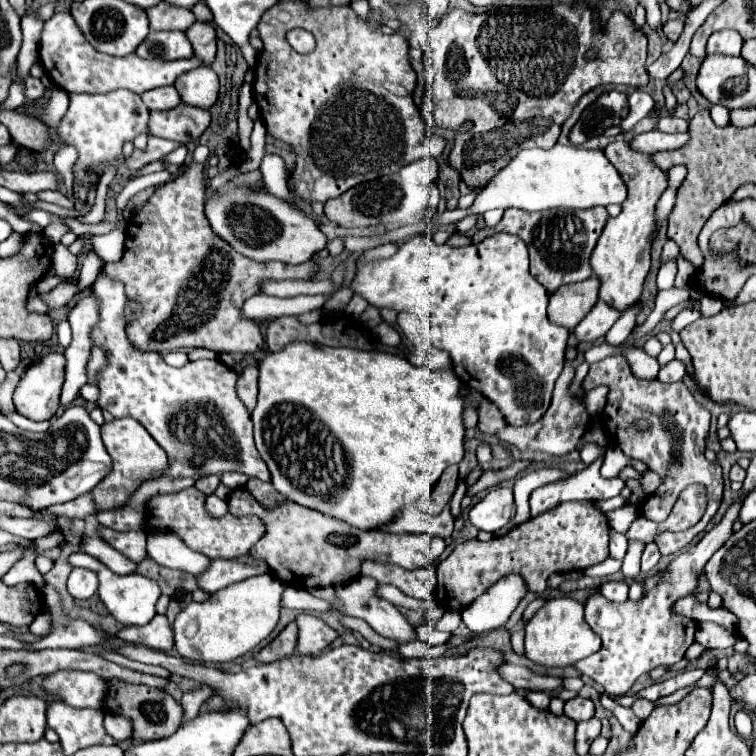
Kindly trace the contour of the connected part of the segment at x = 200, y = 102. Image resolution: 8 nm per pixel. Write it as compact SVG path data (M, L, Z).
M197 66L175 80L181 100L189 106L211 108L219 98L219 78L209 66Z

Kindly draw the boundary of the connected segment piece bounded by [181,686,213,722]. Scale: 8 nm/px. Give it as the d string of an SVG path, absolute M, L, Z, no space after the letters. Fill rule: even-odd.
M203 686L199 690L193 690L193 692L187 692L183 694L181 698L181 706L183 706L183 722L191 722L197 714L199 714L199 708L201 704L213 694L213 690L209 686Z

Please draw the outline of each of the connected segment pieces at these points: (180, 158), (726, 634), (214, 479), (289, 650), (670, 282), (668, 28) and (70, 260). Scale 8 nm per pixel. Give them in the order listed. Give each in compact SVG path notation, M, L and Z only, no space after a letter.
M179 146L177 150L169 152L167 156L163 156L163 162L169 162L169 164L177 164L181 166L185 162L185 156L187 156L187 148L185 146Z
M701 622L697 626L695 640L701 642L705 648L731 648L737 640L737 634L713 622Z
M217 474L215 476L205 476L205 478L195 482L195 488L201 490L203 494L213 494L217 490L217 486L219 486L219 476Z
M289 622L279 632L279 636L269 646L265 646L261 652L257 652L253 658L255 662L275 662L285 656L291 656L295 652L295 646L297 646L297 626L295 622Z
M674 261L663 262L656 276L656 285L658 290L671 289L674 286L677 274L677 264Z
M669 20L665 26L663 26L663 32L665 32L665 36L667 36L667 40L671 40L671 42L677 42L677 38L679 38L679 34L683 32L683 20Z
M57 244L53 246L53 268L55 268L55 274L57 276L73 276L75 270L77 270L77 256L73 256L63 244Z

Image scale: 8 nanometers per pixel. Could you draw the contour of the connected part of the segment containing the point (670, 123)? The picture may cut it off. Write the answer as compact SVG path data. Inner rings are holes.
M671 116L671 118L661 118L659 124L657 124L657 128L659 128L661 132L687 132L687 126L689 126L687 120L675 118L675 116Z

